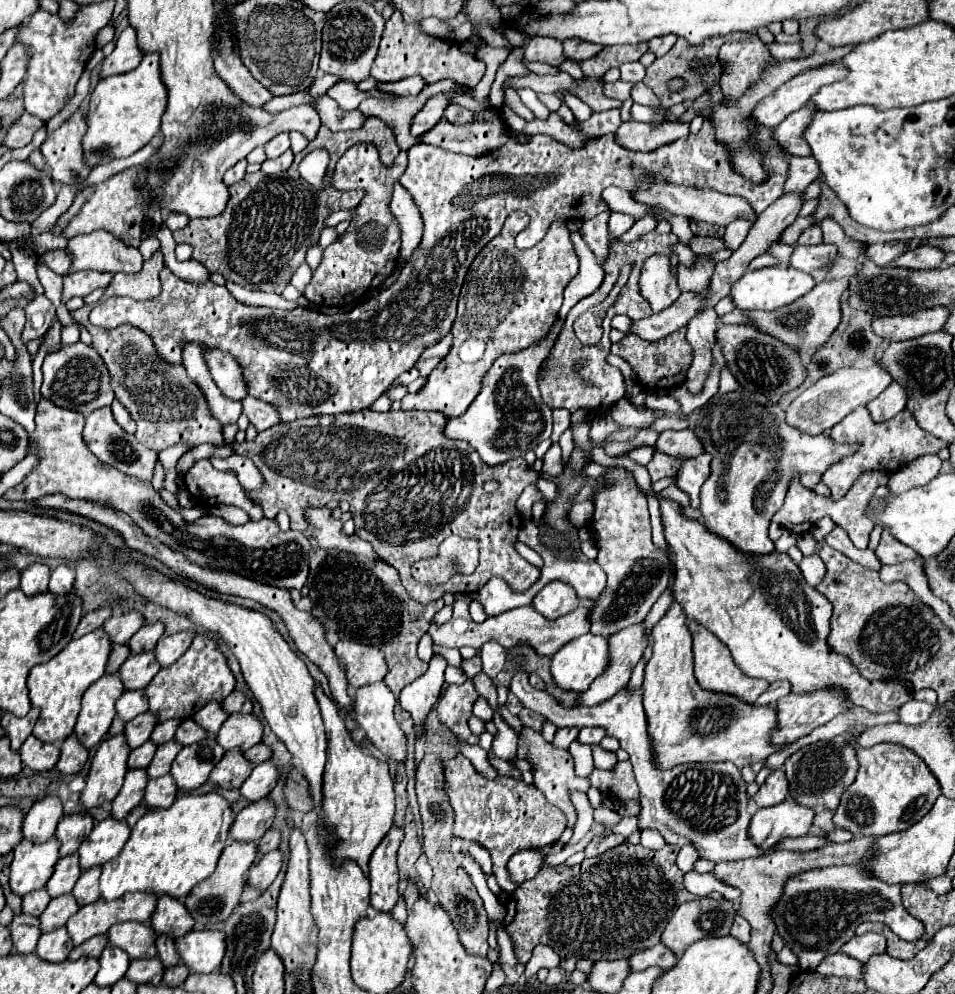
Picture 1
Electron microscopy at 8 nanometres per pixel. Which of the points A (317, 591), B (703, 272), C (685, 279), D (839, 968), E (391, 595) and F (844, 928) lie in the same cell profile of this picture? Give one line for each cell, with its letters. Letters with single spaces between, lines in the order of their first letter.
A E
B C
D
F

